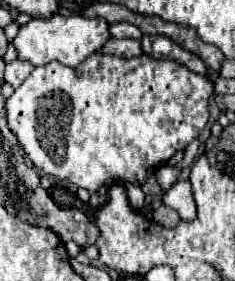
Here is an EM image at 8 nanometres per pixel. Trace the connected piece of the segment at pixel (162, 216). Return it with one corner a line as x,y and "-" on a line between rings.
161,204
161,208
157,208
157,210
153,212
153,220
155,220
157,224
165,226
165,228
173,228
173,226
177,226
177,222
179,222
181,218
179,218
179,214
177,214
173,208
167,208
167,206

